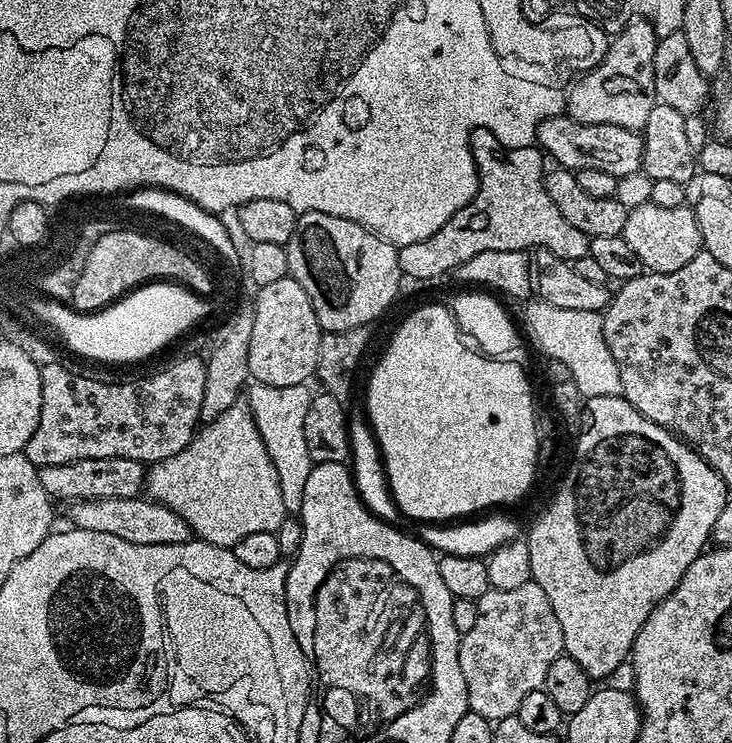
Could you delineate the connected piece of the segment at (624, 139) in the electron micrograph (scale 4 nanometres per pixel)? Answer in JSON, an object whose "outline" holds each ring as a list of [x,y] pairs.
{"outline":[[[565,114],[543,120],[536,144],[549,161],[569,170],[606,170],[617,178],[639,173],[644,166],[644,137],[637,129],[609,124],[583,124]]]}

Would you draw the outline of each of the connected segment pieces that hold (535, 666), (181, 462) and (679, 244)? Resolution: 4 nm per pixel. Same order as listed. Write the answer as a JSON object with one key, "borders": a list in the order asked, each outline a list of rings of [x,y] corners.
{"borders":[[[[531,582],[518,586],[514,590],[489,588],[488,592],[482,594],[482,598],[476,601],[476,605],[478,606],[478,619],[474,621],[473,628],[460,637],[460,665],[462,666],[462,678],[466,678],[468,706],[471,711],[482,714],[482,718],[487,720],[493,722],[505,720],[507,716],[516,715],[518,706],[522,706],[522,698],[526,698],[526,694],[530,694],[530,690],[543,688],[546,682],[546,670],[550,670],[550,662],[554,662],[554,658],[565,655],[562,626],[558,626],[558,617],[554,615],[554,606],[550,606],[550,598],[546,598],[546,590],[542,590],[542,586]]],[[[238,402],[218,418],[207,421],[193,436],[188,447],[178,454],[151,465],[146,472],[146,492],[155,503],[164,504],[188,524],[195,539],[204,540],[219,548],[233,548],[250,534],[279,533],[284,518],[289,515],[283,505],[282,486],[274,462],[267,453],[266,443],[259,433],[249,405]]],[[[649,202],[629,208],[622,234],[626,242],[630,242],[634,254],[638,254],[638,262],[642,262],[644,269],[649,272],[682,270],[690,258],[702,251],[698,222],[688,206],[665,207]]]]}

